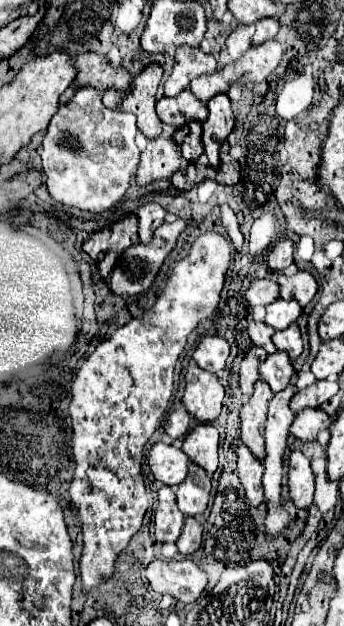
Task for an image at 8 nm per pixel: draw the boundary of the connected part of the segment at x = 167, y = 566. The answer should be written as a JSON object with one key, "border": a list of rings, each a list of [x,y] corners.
{"border":[[[155,560],[147,566],[147,580],[157,594],[171,594],[185,604],[195,602],[207,586],[207,574],[193,560]]]}

